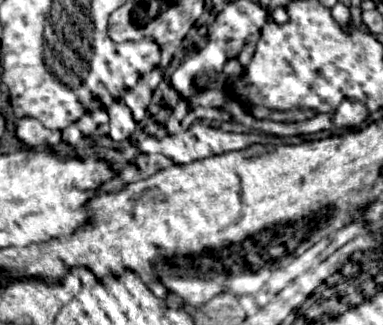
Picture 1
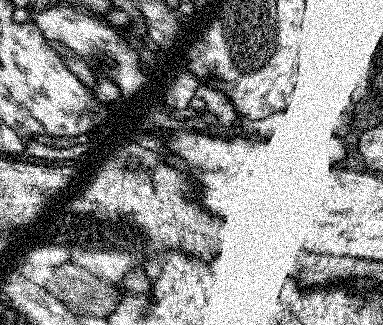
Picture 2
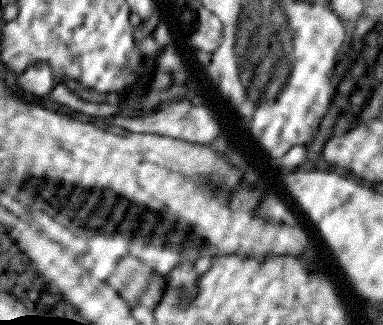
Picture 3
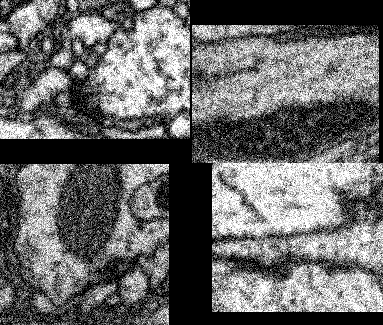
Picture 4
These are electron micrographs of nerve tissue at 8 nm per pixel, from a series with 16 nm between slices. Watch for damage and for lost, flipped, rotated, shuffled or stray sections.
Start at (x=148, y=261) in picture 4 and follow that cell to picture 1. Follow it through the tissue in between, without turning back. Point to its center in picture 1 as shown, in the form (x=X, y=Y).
(x=138, y=100)

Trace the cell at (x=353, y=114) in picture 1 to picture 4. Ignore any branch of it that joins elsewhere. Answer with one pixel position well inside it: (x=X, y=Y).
(x=185, y=126)

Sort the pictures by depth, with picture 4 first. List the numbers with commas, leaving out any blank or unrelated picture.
4, 3, 2, 1

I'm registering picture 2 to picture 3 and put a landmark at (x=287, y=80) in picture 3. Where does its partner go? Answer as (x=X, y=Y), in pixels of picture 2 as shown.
(x=274, y=44)

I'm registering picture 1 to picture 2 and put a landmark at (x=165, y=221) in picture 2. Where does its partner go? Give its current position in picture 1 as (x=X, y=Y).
(x=129, y=246)

